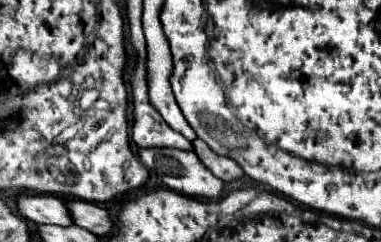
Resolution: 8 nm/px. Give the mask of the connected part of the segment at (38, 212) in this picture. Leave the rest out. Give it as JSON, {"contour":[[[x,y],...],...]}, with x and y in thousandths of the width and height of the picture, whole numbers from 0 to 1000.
{"contour":[[[52,810],[47,818],[52,884],[94,926],[147,926],[189,934],[184,860],[157,810]]]}

